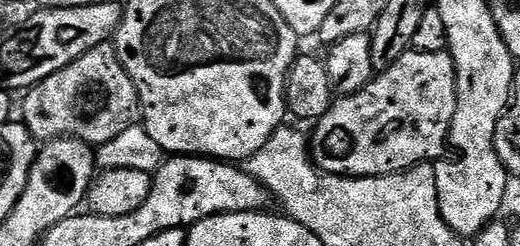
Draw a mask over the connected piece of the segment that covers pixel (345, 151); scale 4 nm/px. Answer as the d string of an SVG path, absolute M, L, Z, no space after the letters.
M408 50L399 61L395 61L385 71L379 71L374 74L373 79L359 93L351 93L342 99L334 98L333 103L323 113L323 117L316 120L317 127L311 131L311 154L313 162L322 173L327 175L352 175L354 177L372 177L374 175L396 175L400 172L410 170L418 165L428 164L430 161L436 161L446 154L449 141L449 126L455 117L455 105L457 104L457 82L455 81L455 67L453 59L448 50L439 53L423 53L422 51Z

